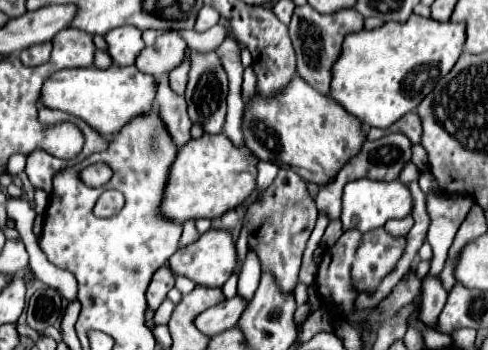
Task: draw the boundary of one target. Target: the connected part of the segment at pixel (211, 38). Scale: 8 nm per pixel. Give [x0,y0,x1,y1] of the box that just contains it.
[180,25,226,51]

